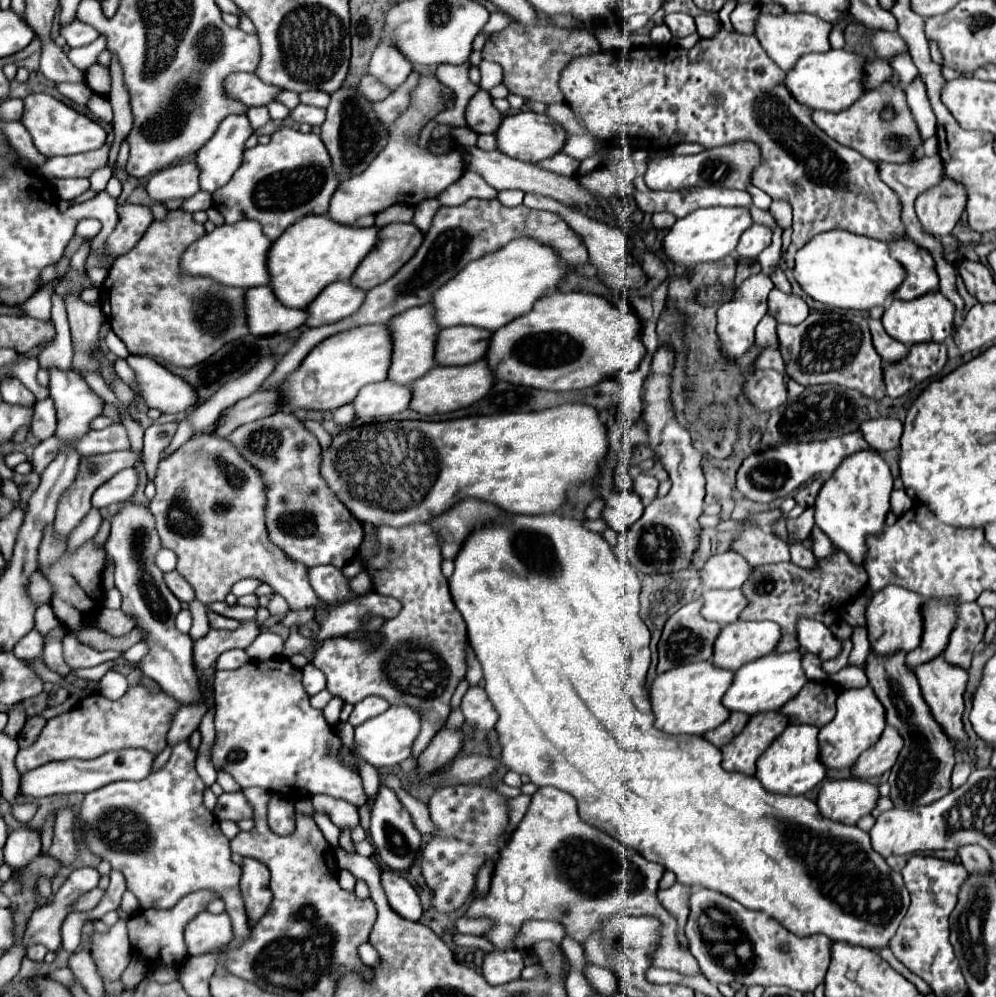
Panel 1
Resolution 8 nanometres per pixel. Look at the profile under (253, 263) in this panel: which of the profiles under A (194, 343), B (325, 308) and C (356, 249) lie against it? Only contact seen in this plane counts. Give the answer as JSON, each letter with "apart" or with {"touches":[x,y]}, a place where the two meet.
{"A":{"touches":[203,277]},"B":"apart","C":{"touches":[266,264]}}

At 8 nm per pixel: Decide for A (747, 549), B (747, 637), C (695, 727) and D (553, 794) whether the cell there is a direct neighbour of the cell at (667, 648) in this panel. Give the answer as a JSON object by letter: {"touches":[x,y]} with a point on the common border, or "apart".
{"A":"apart","B":{"touches":[714,642]},"C":{"touches":[684,663]},"D":"apart"}

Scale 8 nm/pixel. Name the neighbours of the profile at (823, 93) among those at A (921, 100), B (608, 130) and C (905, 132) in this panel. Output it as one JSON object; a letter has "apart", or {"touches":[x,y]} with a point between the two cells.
{"A":"apart","B":{"touches":[793,95]},"C":{"touches":[841,110]}}

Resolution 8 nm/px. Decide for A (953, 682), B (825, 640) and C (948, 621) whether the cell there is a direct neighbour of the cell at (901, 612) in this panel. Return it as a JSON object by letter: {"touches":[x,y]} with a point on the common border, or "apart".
{"A":"apart","B":"apart","C":{"touches":[921,631]}}

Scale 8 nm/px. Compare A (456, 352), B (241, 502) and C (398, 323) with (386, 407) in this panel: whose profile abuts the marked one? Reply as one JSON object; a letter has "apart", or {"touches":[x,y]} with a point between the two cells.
{"A":"apart","B":"apart","C":{"touches":[397,383]}}

